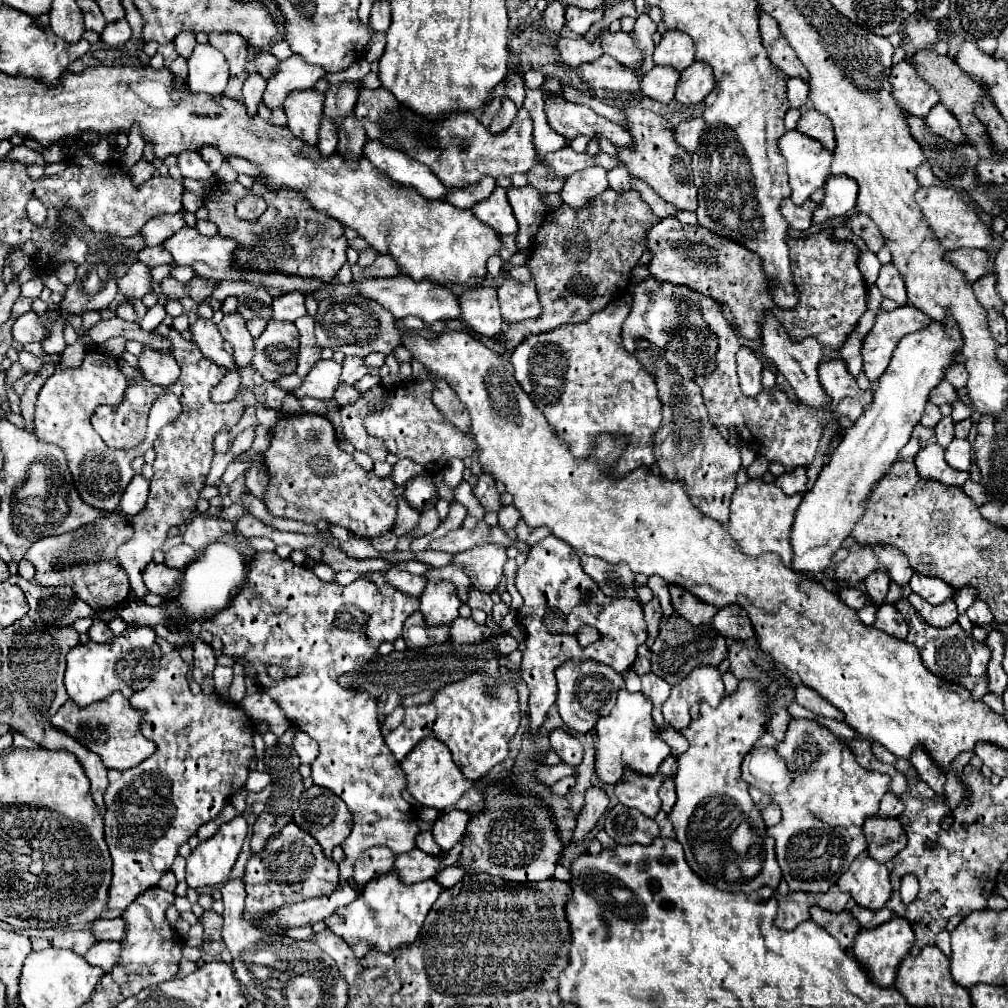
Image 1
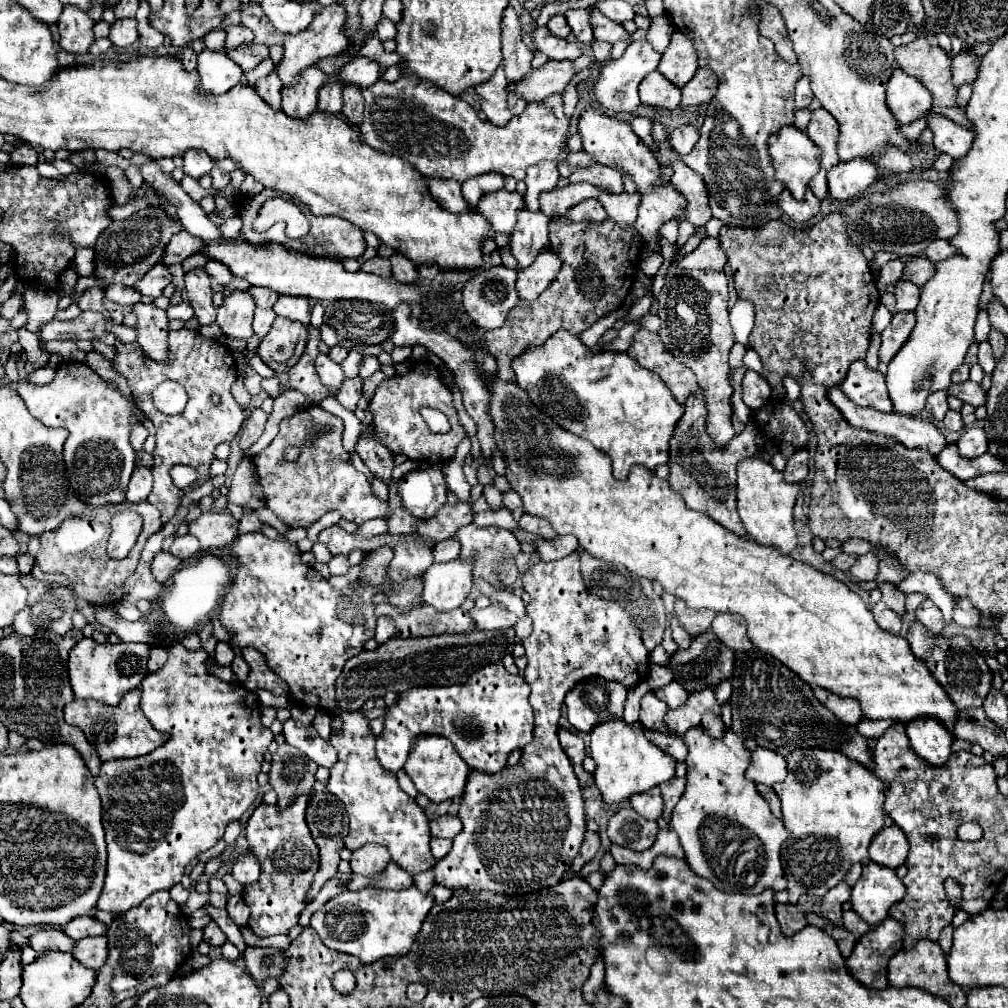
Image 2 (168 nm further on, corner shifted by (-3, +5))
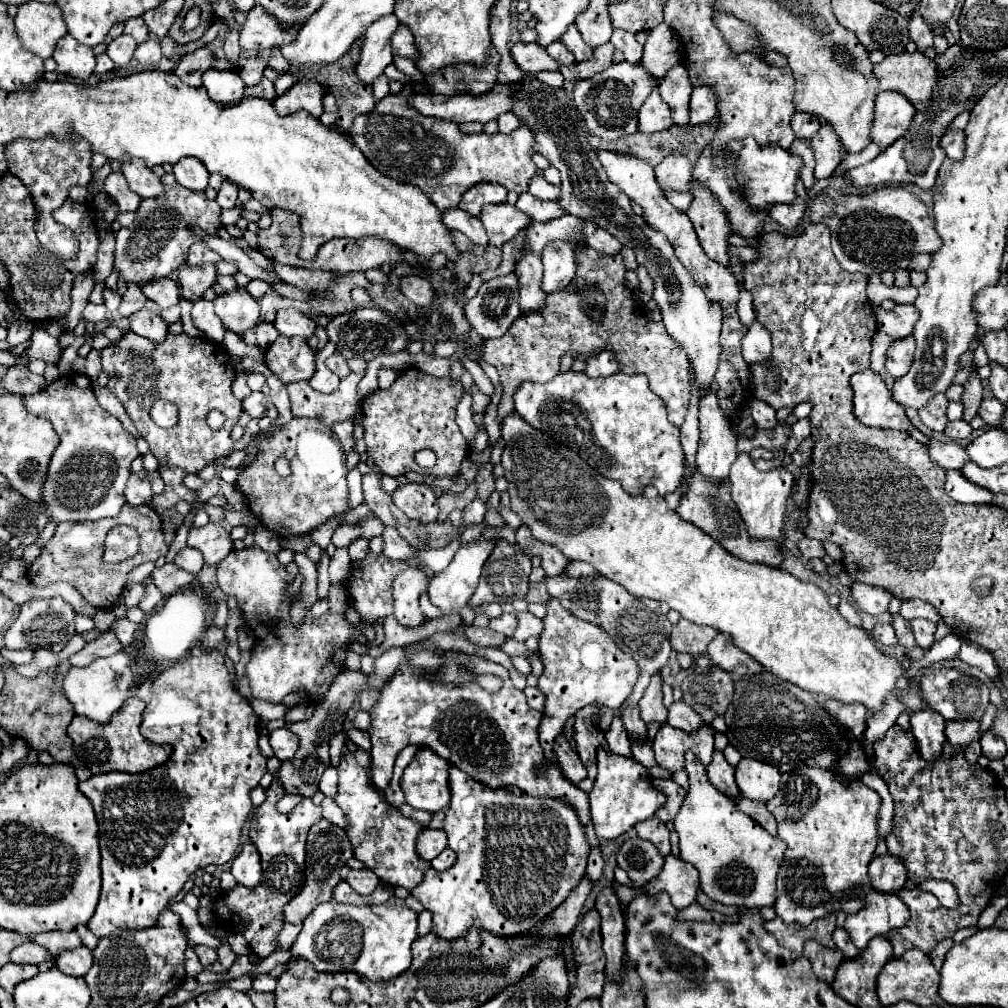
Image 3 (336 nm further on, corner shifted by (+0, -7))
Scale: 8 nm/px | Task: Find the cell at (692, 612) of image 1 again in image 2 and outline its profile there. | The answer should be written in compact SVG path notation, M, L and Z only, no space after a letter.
M676 600L676 610L674 610L680 626L690 634L690 636L698 636L710 630L712 620L714 620L714 612L712 610L690 610L686 608L686 604L682 600Z

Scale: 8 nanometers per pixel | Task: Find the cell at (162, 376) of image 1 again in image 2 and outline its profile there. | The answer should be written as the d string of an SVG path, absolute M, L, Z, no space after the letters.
M144 302L136 304L132 312L138 318L134 326L138 334L138 344L142 346L146 356L158 362L166 360L166 352L168 352L168 342L166 342L168 340L168 316L166 312L156 308L154 304L144 304Z

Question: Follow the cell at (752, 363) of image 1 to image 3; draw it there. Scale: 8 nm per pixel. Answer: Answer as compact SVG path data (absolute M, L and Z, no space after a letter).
M753 400L751 416L753 416L757 428L765 428L765 430L771 430L777 422L775 420L775 410L769 404L763 404L761 400Z

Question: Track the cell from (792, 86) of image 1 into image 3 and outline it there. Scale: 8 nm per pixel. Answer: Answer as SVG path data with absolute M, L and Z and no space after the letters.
M795 112L791 118L791 128L797 138L813 138L821 128L821 120L807 112Z

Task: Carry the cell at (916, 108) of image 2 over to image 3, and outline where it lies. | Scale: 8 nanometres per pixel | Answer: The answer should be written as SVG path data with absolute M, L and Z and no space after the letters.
M879 92L875 102L873 142L887 148L899 140L915 116L913 104L901 92Z

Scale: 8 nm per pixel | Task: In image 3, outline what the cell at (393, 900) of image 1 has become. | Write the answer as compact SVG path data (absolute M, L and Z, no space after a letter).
M391 896L385 904L379 906L355 906L355 904L339 904L329 900L327 904L319 904L311 916L307 916L301 934L291 946L293 958L309 960L319 972L357 972L371 982L389 980L411 966L411 944L417 938L417 912L405 906L403 900Z

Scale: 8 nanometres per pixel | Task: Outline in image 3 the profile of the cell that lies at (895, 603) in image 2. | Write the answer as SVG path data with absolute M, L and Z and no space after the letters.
M891 614L893 616L893 628L895 628L895 634L897 634L897 640L901 646L907 646L911 648L915 644L915 638L913 638L913 632L911 632L911 624L909 620L901 618L901 614Z

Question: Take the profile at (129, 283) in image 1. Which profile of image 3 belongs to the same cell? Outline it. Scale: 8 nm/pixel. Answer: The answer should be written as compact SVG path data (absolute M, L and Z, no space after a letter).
M171 278L163 280L151 280L141 286L143 294L153 300L159 308L171 308L179 302L179 286Z

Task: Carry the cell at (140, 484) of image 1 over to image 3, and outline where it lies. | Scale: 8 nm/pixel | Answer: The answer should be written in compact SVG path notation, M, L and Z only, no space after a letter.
M131 474L129 480L127 480L127 488L125 488L125 498L131 506L143 506L143 504L149 504L153 492L151 492L151 486L149 486L149 480L145 476L137 476L137 474Z

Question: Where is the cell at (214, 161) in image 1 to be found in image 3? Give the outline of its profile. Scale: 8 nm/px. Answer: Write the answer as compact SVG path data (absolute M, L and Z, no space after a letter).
M223 182L223 186L221 186L221 190L219 190L219 194L217 194L217 204L221 206L221 208L233 208L235 206L235 202L237 202L237 186L235 184L231 184L231 182Z

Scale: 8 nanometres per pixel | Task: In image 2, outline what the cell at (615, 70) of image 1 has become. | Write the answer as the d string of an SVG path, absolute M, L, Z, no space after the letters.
M546 62L542 68L532 70L524 80L508 84L508 92L518 94L528 104L546 100L552 94L562 94L568 82L574 78L574 68L570 62Z

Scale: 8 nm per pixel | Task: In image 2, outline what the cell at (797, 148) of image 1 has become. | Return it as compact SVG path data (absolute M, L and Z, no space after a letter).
M784 126L768 138L768 154L776 168L774 178L780 180L794 198L802 200L810 178L820 170L818 146L802 130Z

